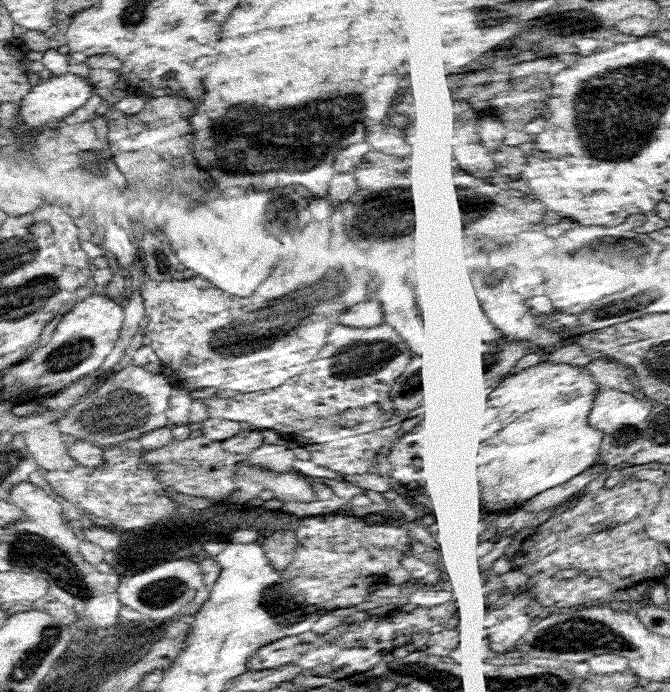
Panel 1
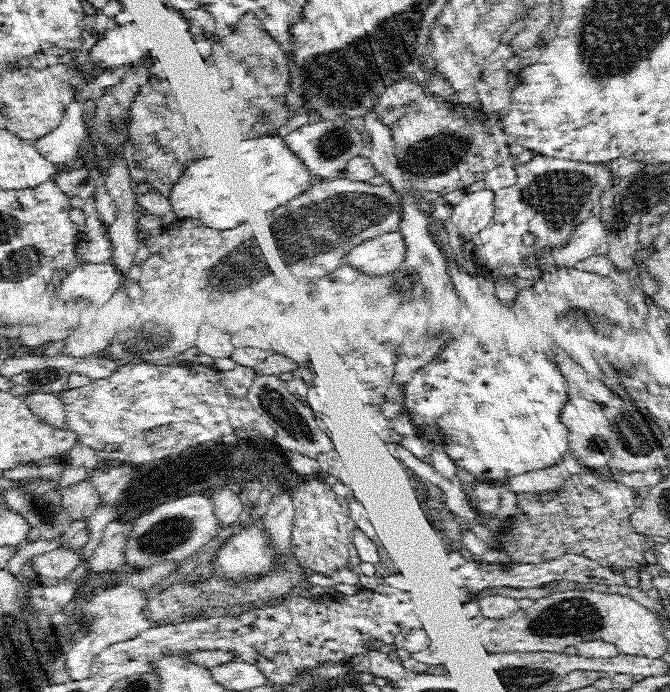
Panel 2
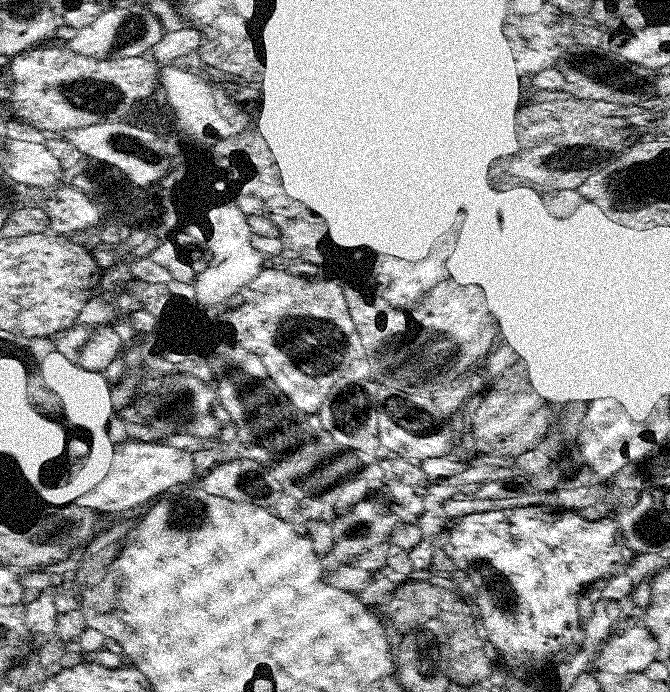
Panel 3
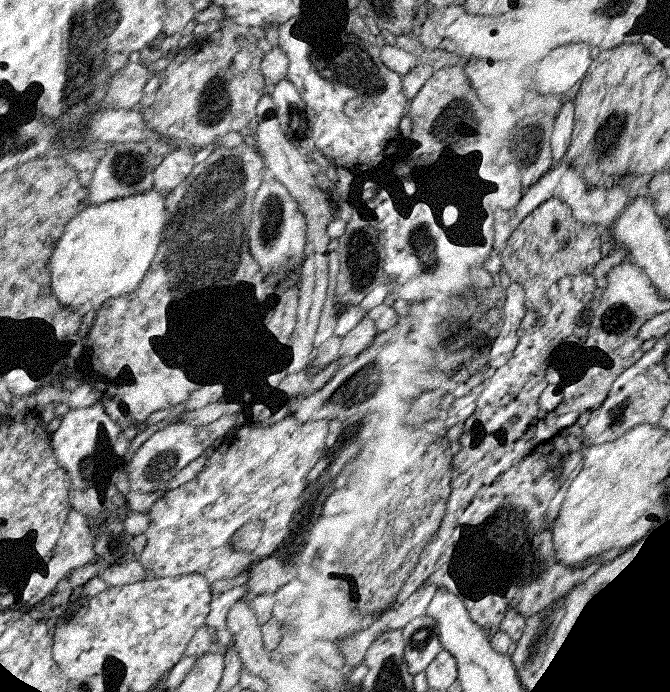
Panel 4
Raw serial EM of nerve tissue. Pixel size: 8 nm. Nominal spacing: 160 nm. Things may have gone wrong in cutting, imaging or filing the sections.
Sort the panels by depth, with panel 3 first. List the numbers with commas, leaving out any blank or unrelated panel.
3, 1, 2, 4

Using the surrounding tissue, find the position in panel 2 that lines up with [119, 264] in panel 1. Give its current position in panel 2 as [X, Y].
[104, 230]

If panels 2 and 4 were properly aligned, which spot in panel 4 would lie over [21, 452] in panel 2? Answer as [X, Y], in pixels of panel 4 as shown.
[170, 620]

